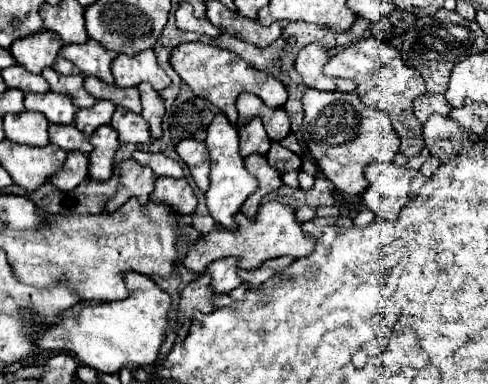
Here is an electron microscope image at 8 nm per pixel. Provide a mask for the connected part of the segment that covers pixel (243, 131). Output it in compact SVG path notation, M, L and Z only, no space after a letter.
M259 116L251 118L247 124L239 126L239 140L241 140L241 156L249 156L253 152L267 152L271 140L265 132L265 126Z

